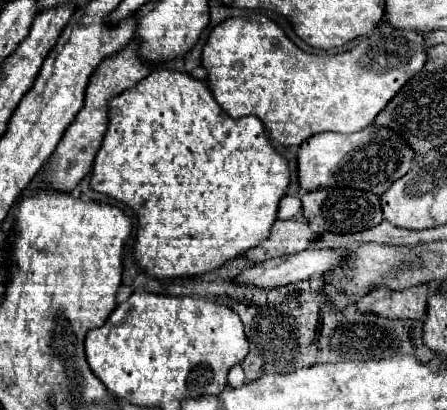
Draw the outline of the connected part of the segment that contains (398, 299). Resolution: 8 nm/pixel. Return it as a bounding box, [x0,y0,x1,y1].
[356,286,428,320]

